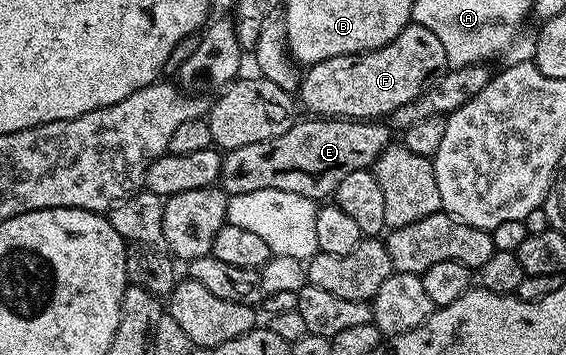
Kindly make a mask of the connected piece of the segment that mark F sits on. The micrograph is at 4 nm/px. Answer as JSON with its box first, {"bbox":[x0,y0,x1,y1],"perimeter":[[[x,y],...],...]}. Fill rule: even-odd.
{"bbox":[297,21,447,121],"perimeter":[[[412,21],[381,49],[310,64],[299,80],[297,99],[311,117],[375,121],[425,93],[447,70],[445,48],[439,38]]]}

